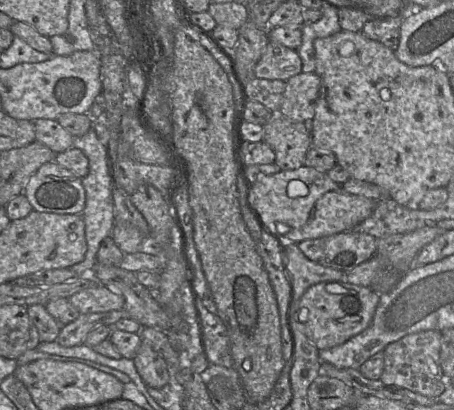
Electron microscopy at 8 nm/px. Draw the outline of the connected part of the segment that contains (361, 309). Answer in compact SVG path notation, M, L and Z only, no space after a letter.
M320 282L302 295L296 312L297 322L319 350L330 349L345 343L370 325L379 299L380 294L371 287L348 282Z

